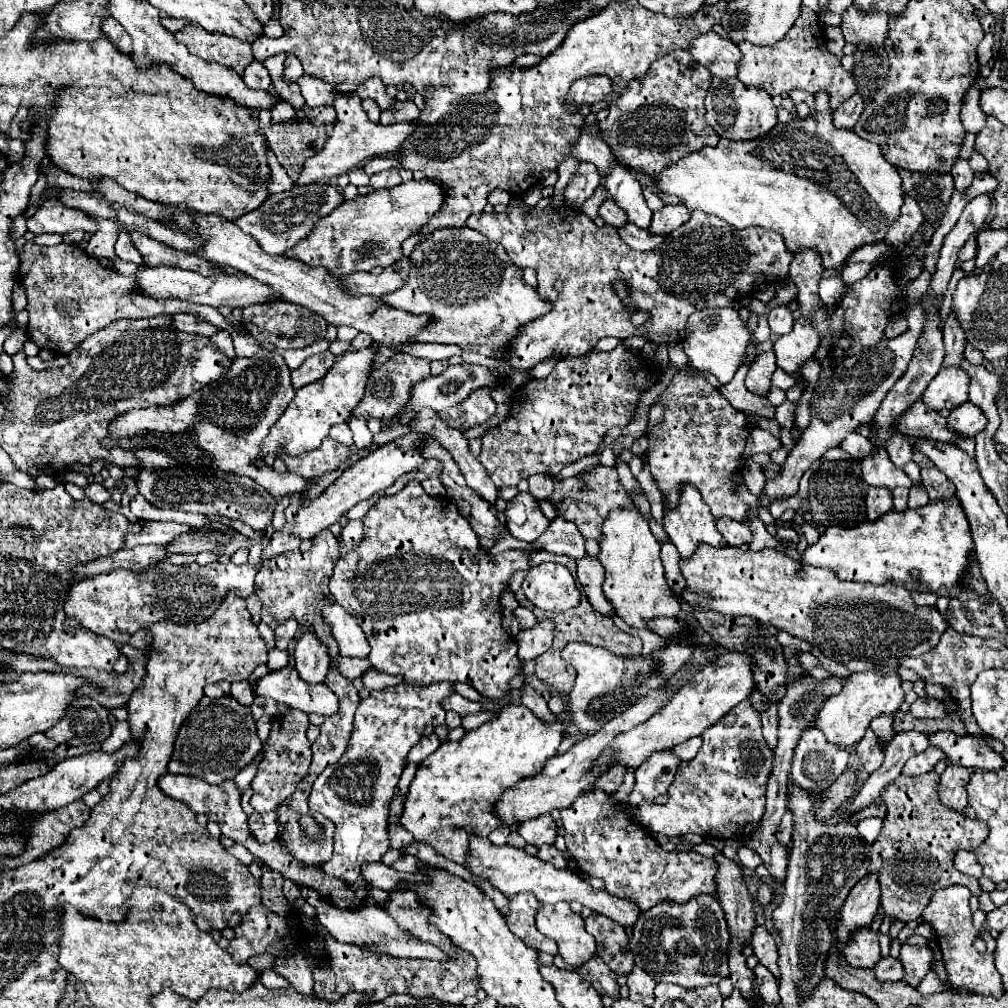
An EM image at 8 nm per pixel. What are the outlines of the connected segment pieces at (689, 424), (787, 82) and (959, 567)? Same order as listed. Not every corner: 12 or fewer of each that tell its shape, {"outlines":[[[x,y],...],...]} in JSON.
{"outlines":[[[677,372],[649,410],[645,460],[669,506],[689,482],[715,518],[733,494],[747,420]],[[803,8],[773,46],[739,44],[739,80],[771,96],[857,92]],[[957,498],[829,526],[799,554],[843,582],[959,588],[969,522]]]}

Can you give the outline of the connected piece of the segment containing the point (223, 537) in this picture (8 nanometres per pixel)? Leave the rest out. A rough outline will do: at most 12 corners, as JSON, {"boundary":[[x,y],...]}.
{"boundary":[[209,522],[177,536],[167,554],[233,556],[253,540],[227,524]]}

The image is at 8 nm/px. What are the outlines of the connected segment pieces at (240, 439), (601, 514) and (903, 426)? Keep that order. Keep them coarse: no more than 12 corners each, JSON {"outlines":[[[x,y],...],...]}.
{"outlines":[[[281,354],[237,358],[165,408],[113,418],[139,470],[209,468],[305,502],[259,448],[295,396]],[[617,470],[555,482],[551,504],[583,538],[601,540],[613,508],[635,508]],[[921,400],[899,420],[899,432],[941,442],[963,440],[947,418]]]}

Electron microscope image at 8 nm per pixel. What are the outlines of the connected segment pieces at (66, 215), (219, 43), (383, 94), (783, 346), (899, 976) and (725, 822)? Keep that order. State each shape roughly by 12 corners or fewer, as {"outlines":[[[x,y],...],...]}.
{"outlines":[[[43,202],[27,220],[33,234],[97,232],[97,222],[61,202]],[[199,24],[177,32],[193,56],[243,74],[251,44],[205,32]],[[375,76],[359,84],[359,98],[375,100],[381,110],[397,102]],[[807,318],[775,340],[777,366],[791,376],[813,358],[819,336]],[[881,958],[873,972],[879,982],[903,980],[899,960]],[[737,704],[683,762],[653,834],[747,840],[775,752]]]}

